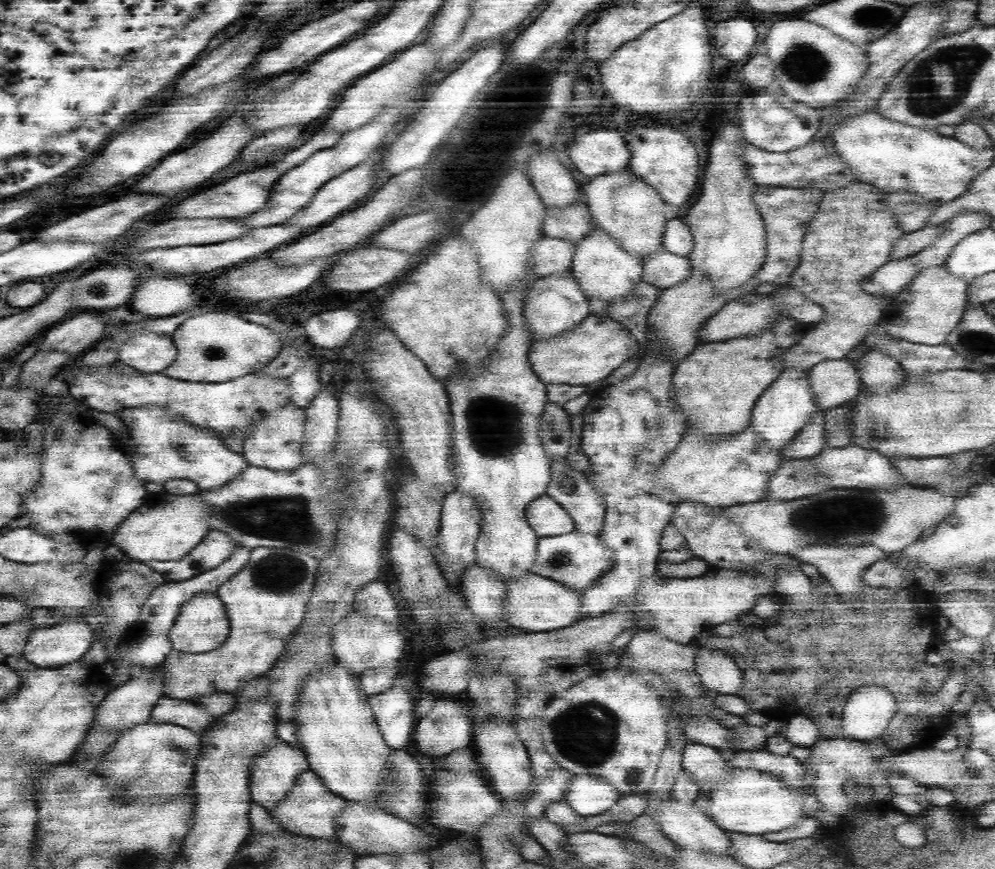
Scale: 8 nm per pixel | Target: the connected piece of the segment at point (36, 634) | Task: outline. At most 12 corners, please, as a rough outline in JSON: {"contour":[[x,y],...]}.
{"contour":[[88,624],[34,630],[24,658],[42,668],[80,660],[92,648]]}

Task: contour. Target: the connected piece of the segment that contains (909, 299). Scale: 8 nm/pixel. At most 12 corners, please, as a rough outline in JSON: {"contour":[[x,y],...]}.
{"contour":[[924,270],[878,320],[880,334],[948,344],[970,284]]}

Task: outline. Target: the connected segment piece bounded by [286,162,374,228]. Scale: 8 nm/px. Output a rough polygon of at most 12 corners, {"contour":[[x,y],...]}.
{"contour":[[374,162],[326,182],[286,224],[342,216],[374,182]]}

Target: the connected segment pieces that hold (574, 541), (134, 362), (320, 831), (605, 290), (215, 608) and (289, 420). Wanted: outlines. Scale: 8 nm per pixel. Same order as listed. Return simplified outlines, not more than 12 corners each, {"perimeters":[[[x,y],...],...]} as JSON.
{"perimeters":[[[598,534],[540,538],[532,574],[584,592],[614,562]],[[132,330],[118,360],[164,372],[178,354],[172,338]],[[312,770],[270,812],[284,830],[336,838],[348,806]],[[596,228],[576,244],[570,276],[612,304],[644,282],[642,258]],[[220,594],[186,602],[168,634],[172,648],[220,648],[230,624]],[[278,408],[256,424],[252,440],[260,452],[304,442],[306,412]]]}

